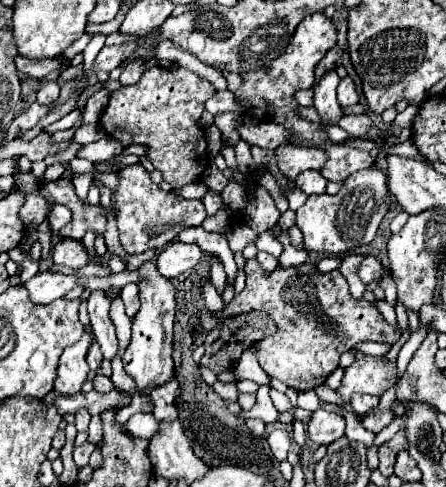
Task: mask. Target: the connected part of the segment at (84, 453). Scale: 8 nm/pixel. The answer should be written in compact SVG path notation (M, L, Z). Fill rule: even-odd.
M84 442L82 446L74 448L74 462L76 462L76 466L78 466L78 468L88 466L88 460L90 460L92 450L94 450L94 444L90 444L90 442Z

